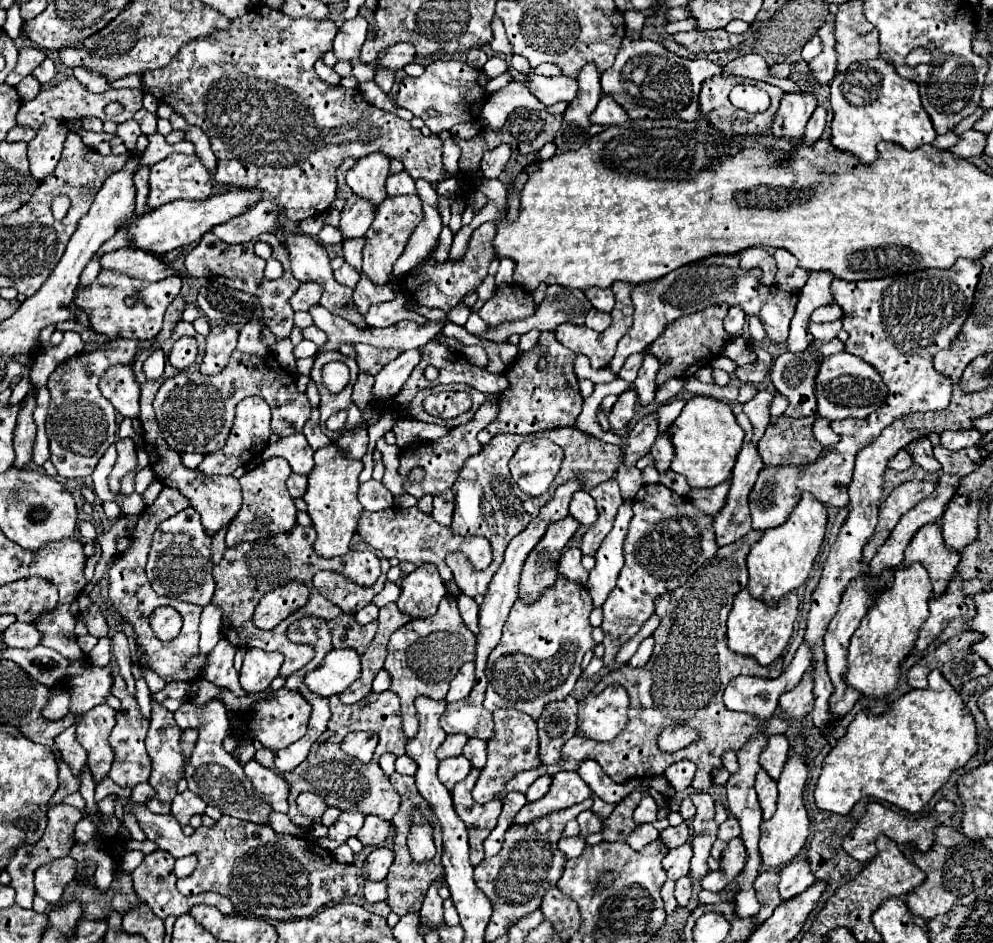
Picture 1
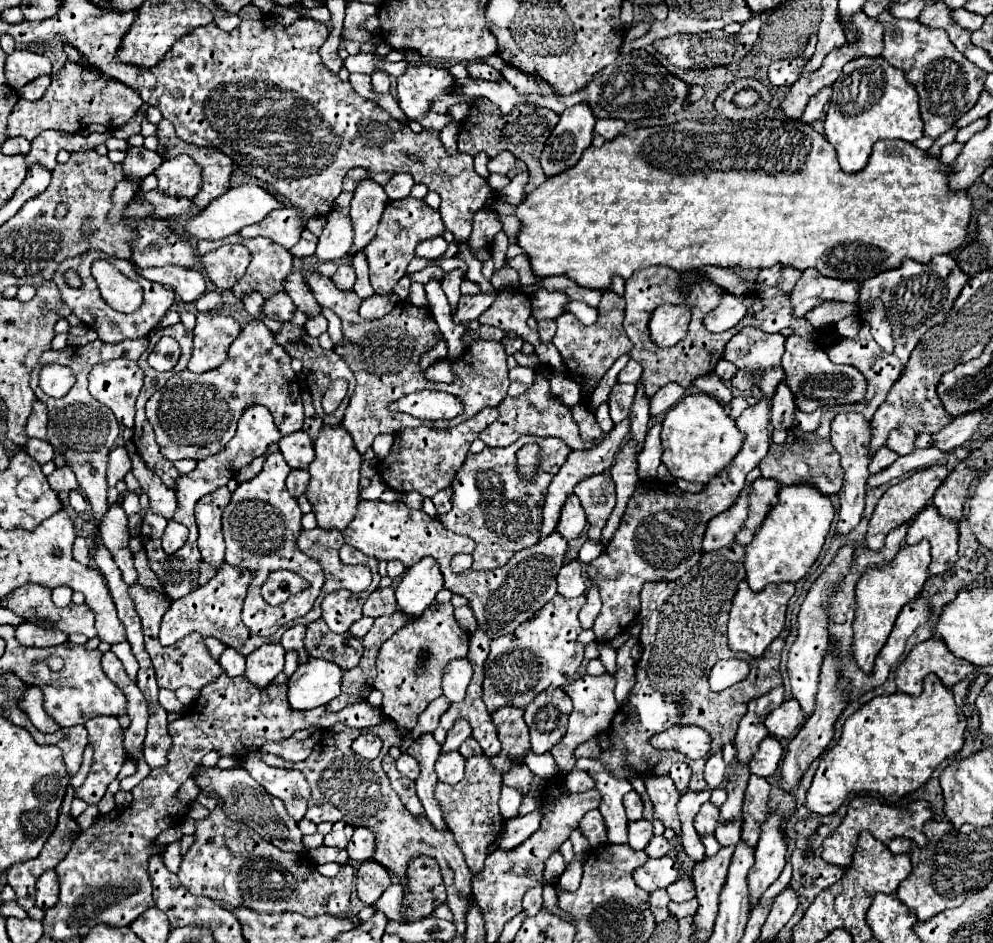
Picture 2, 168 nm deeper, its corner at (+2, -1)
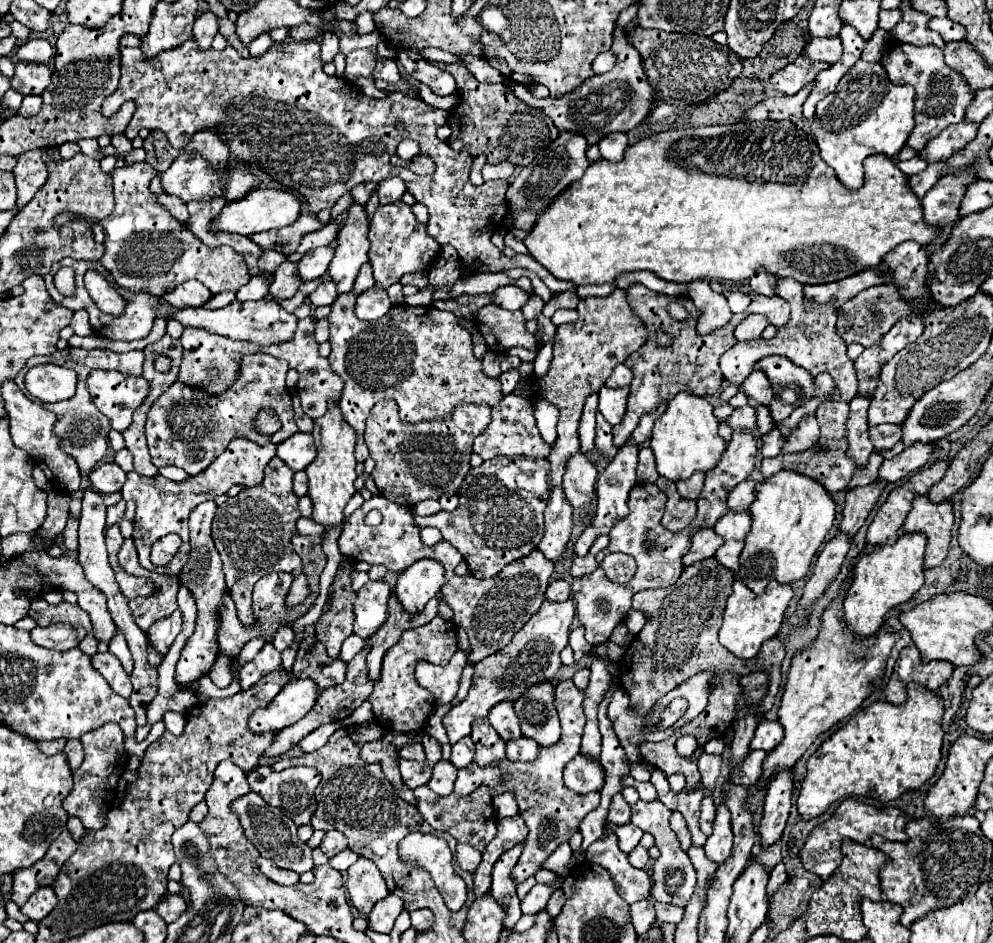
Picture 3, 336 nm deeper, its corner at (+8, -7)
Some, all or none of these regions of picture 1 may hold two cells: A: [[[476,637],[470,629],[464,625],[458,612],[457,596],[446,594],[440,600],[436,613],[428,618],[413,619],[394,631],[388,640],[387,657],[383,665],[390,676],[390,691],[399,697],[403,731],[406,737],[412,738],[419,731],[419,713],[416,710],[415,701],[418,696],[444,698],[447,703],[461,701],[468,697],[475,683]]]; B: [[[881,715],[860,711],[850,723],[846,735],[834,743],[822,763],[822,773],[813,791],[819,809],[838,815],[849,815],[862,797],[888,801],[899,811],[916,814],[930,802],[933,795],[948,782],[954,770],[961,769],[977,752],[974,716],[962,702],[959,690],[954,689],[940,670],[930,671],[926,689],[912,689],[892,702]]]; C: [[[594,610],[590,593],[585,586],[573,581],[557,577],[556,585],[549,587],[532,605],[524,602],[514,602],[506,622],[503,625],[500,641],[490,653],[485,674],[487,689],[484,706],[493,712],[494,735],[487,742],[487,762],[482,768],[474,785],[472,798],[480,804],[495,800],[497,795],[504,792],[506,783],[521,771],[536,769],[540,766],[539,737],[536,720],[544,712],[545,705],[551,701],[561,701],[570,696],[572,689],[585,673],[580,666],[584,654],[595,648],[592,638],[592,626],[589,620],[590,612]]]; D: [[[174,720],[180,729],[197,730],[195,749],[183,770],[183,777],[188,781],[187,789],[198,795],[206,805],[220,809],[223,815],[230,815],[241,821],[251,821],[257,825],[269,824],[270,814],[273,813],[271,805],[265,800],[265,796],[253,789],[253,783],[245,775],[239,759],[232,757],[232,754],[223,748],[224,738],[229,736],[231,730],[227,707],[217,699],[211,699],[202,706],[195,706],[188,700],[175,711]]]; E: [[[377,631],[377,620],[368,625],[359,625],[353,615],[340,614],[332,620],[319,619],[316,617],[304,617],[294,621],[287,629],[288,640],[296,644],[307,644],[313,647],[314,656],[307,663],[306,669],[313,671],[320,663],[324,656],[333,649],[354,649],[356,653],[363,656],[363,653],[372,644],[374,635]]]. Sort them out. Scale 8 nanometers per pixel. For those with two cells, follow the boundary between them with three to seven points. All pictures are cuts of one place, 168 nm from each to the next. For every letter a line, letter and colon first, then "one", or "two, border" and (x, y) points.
A: two, border (472, 662), (465, 662), (457, 670), (457, 673), (449, 682), (447, 692), (443, 697)
B: one
C: two, border (493, 712), (498, 708), (516, 708), (535, 720)
D: one
E: two, border (327, 620), (326, 624), (331, 635), (331, 646), (333, 648)

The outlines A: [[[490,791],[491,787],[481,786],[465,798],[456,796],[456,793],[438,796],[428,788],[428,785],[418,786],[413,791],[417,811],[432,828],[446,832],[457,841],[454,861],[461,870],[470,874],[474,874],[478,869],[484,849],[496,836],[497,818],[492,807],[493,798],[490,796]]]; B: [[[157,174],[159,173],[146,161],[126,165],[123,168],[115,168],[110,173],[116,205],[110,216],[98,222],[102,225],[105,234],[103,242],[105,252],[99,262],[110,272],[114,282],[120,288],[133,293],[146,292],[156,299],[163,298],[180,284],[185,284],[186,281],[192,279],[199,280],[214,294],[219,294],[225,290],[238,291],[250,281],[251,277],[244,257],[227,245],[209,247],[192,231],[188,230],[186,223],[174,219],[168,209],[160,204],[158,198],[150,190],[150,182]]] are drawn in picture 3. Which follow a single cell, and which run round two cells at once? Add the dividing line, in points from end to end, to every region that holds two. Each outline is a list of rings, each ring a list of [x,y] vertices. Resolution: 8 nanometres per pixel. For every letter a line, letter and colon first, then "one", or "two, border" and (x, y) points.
A: two, border (457, 843), (466, 841), (482, 852)
B: one

